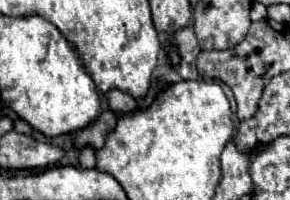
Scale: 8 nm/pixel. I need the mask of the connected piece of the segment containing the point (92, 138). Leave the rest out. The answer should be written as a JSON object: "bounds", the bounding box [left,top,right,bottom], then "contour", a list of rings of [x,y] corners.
{"bounds":[75,110,117,150],"contour":[[[105,110],[101,112],[101,116],[91,124],[87,126],[85,130],[77,132],[77,138],[75,138],[75,146],[81,150],[85,146],[93,146],[95,150],[103,146],[107,134],[115,128],[115,122],[117,122],[117,114],[113,110]]]}

